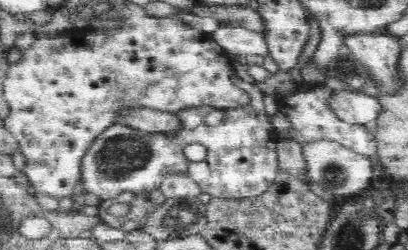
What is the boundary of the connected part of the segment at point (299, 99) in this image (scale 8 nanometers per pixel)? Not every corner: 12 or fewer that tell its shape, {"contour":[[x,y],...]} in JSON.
{"contour":[[341,84],[276,96],[298,143],[333,140],[374,161],[374,134],[336,118]]}

